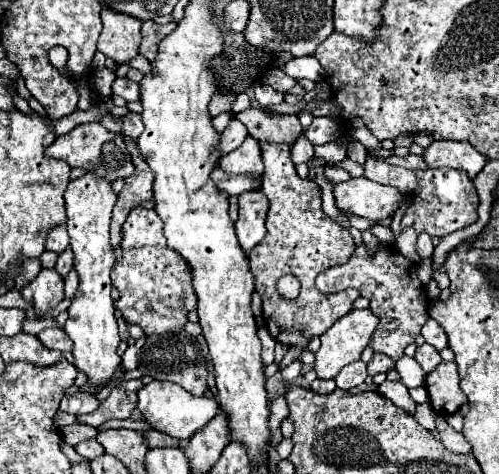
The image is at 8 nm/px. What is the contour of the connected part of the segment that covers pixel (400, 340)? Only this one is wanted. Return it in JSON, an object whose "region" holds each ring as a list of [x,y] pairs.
{"region":[[[361,243],[355,247],[347,263],[331,267],[317,277],[317,289],[323,293],[337,293],[349,287],[357,289],[361,297],[369,299],[369,309],[379,317],[379,325],[371,337],[369,347],[373,351],[385,353],[393,361],[399,361],[403,357],[403,349],[409,343],[415,343],[421,327],[429,319],[429,299],[423,283],[417,277],[417,265],[405,259],[395,247],[379,243],[377,249],[371,249],[369,245]]]}

